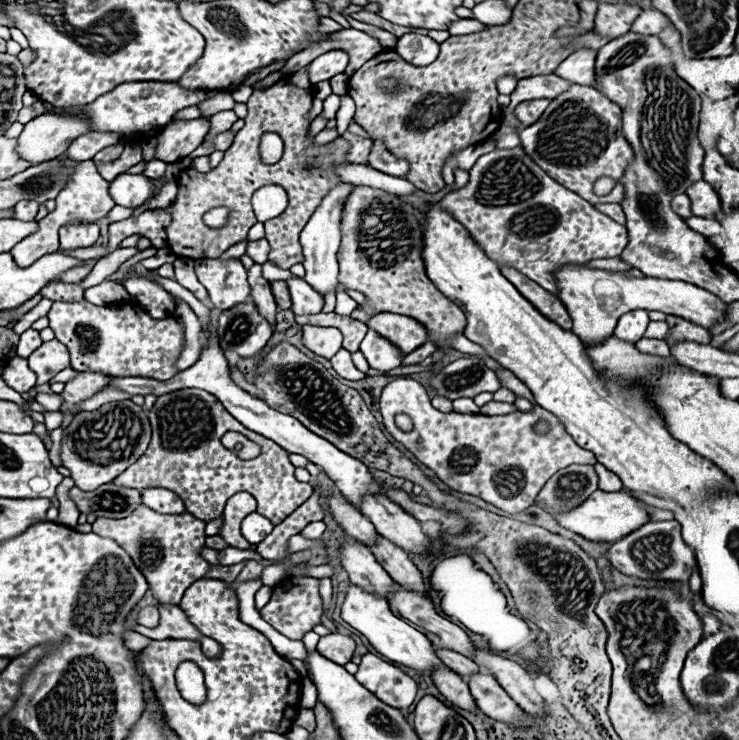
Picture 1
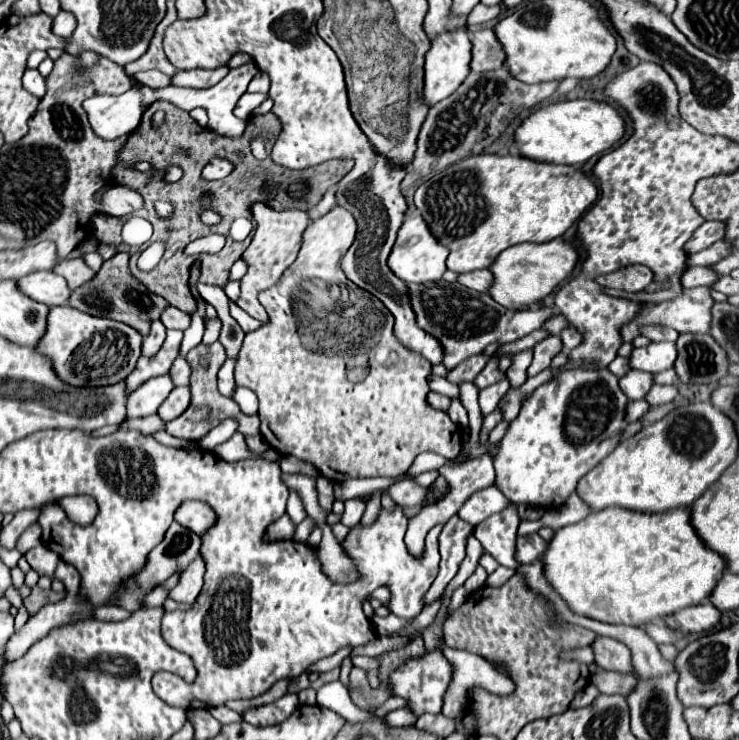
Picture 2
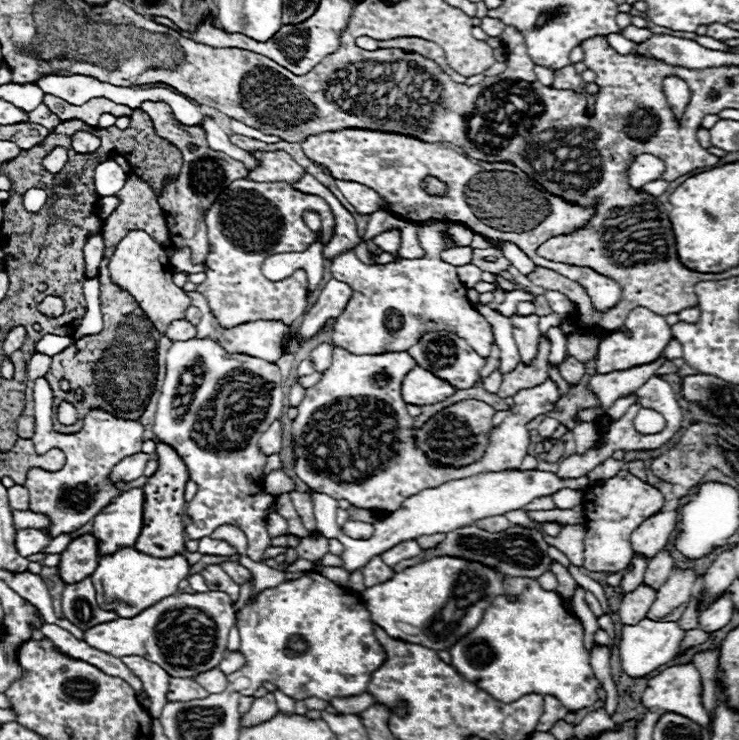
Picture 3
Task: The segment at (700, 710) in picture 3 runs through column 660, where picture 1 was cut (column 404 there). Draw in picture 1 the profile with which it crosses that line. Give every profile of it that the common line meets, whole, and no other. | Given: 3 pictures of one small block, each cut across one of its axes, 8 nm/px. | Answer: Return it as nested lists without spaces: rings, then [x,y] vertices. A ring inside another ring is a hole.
[[[364,654],[358,664],[356,680],[368,688],[384,704],[404,710],[416,698],[416,682],[398,666],[380,660],[374,654]]]

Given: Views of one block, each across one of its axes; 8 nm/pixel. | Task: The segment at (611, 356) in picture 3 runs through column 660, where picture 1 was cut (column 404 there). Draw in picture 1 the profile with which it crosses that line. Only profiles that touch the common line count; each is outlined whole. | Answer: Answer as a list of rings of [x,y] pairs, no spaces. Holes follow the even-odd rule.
[[[392,312],[378,314],[368,322],[368,326],[384,334],[390,342],[396,342],[396,346],[400,346],[404,354],[410,354],[426,340],[424,326],[418,320],[412,320],[402,314],[392,314]]]

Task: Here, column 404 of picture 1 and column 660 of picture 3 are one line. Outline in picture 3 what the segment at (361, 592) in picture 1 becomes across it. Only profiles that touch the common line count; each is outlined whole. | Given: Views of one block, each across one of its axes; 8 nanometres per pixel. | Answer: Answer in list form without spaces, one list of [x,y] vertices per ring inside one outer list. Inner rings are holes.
[[[648,618],[640,620],[634,626],[624,626],[618,638],[618,654],[622,670],[632,678],[644,678],[646,674],[654,672],[662,664],[670,662],[680,648],[684,638],[684,630],[680,630],[678,622],[652,622]]]

